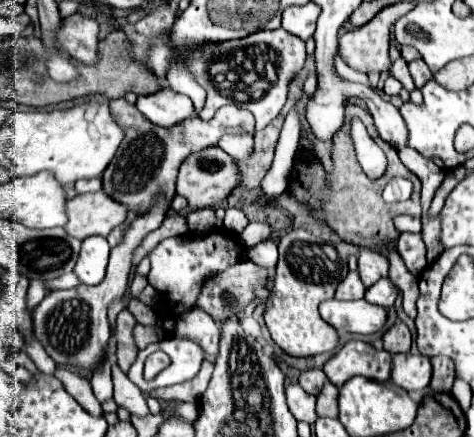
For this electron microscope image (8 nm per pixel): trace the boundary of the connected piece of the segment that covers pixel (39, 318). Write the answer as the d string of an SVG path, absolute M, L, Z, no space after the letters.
M159 195L155 207L151 205L151 209L145 215L137 217L131 223L131 227L125 233L123 243L119 247L111 249L107 275L99 285L95 285L95 287L77 285L71 289L53 291L53 293L47 293L45 299L39 303L39 307L35 309L35 335L41 341L47 355L59 367L95 369L101 363L105 349L107 349L107 341L109 341L107 307L113 299L125 295L127 279L129 279L129 271L131 271L131 253L147 233L151 233L153 229L157 229L163 223L167 209L169 209L169 203Z

